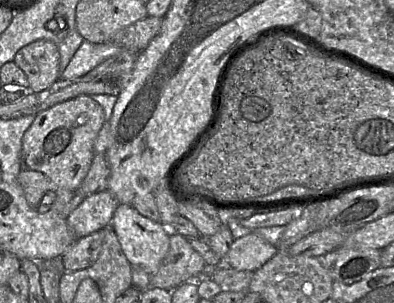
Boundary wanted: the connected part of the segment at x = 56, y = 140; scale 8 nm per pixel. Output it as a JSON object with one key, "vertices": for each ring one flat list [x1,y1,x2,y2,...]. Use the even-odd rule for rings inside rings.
{"vertices":[[80,95,60,102,40,113,33,120,29,129,22,138,22,151,20,157,20,171,16,177,22,187,25,199,29,206,39,212,54,208,54,191,62,188,76,191,86,178,94,156,94,142,105,122,102,107,89,95],[47,194,48,206,40,208,40,204]]}

